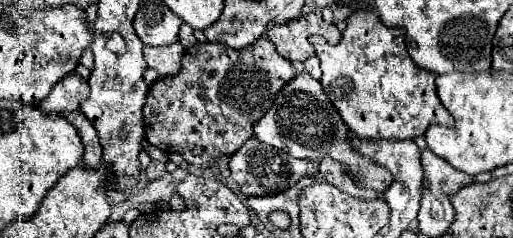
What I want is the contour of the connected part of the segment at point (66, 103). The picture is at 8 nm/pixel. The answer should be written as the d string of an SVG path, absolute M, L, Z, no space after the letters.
M55 83L51 93L39 103L39 109L45 113L61 113L61 111L77 111L81 105L83 97L79 95L71 95L63 83Z

